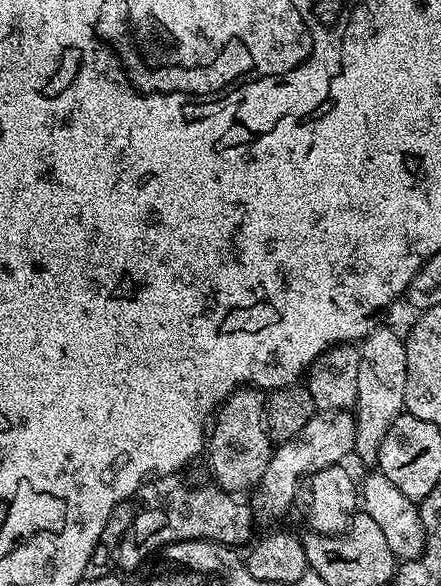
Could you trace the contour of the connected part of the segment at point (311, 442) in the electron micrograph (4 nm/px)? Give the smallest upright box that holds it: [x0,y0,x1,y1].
[254,410,357,519]

